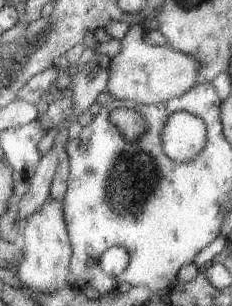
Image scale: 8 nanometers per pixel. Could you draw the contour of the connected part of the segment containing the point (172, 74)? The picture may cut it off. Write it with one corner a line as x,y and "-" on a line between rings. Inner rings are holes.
142,23
131,26
120,41
120,53
111,60
111,77
106,90
111,98
125,101
127,105
166,102
184,96
199,83
201,62
195,56
173,49
168,44
146,43
146,31

